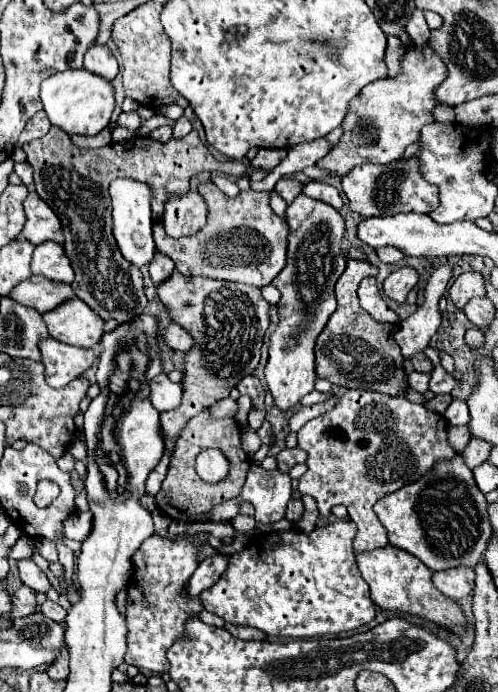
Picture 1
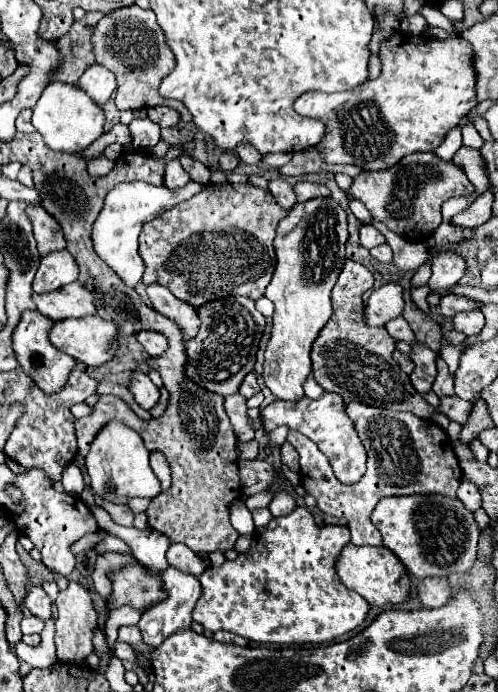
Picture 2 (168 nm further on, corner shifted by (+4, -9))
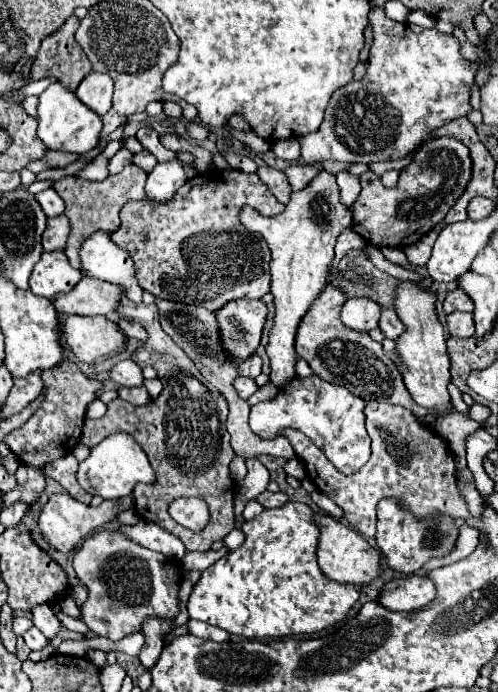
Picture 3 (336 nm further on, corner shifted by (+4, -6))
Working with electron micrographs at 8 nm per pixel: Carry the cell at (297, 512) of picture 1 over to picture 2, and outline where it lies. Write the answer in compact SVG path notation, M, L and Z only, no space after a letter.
M282 493L282 495L276 495L272 499L272 503L268 505L270 513L274 517L286 517L290 515L294 509L296 509L296 499L290 495L290 493Z

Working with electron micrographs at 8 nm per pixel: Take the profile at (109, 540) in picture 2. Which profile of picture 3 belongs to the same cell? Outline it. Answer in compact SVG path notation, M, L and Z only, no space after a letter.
M138 520L138 524L124 526L120 530L122 530L122 534L132 536L132 540L138 540L144 548L158 550L164 556L170 556L170 558L178 558L180 560L186 554L184 544L174 534L166 532L164 528L160 528L156 522Z

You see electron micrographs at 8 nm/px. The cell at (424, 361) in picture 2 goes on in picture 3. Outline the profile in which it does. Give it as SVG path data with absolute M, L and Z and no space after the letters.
M380 306L380 308L382 308L382 314L380 314L378 328L382 330L382 334L386 338L398 338L404 332L404 324L398 320L398 316L392 308L386 308L386 306Z

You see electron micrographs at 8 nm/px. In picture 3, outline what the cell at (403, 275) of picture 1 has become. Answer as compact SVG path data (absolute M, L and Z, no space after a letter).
M350 298L344 302L340 320L344 326L360 332L368 332L378 326L380 304L372 298Z

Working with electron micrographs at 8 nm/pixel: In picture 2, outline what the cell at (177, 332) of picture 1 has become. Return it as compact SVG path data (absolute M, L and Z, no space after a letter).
M140 331L138 333L138 341L142 343L142 347L150 353L150 357L160 357L166 353L168 349L168 341L162 333L154 333L154 331Z

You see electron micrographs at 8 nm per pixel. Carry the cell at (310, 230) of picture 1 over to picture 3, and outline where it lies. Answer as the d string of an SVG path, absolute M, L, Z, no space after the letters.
M324 168L318 170L318 174L306 188L302 188L300 192L292 192L290 202L286 204L282 214L266 218L260 216L254 208L246 206L240 214L242 226L250 232L258 232L266 240L272 254L270 292L274 296L276 316L266 352L270 358L270 382L282 388L282 384L288 384L296 374L294 366L298 356L294 352L294 332L298 330L298 324L306 314L306 308L310 308L310 304L318 298L326 284L328 268L334 258L336 238L342 230L350 226L352 214L340 202L340 188L336 184L336 176L332 172L326 172Z

